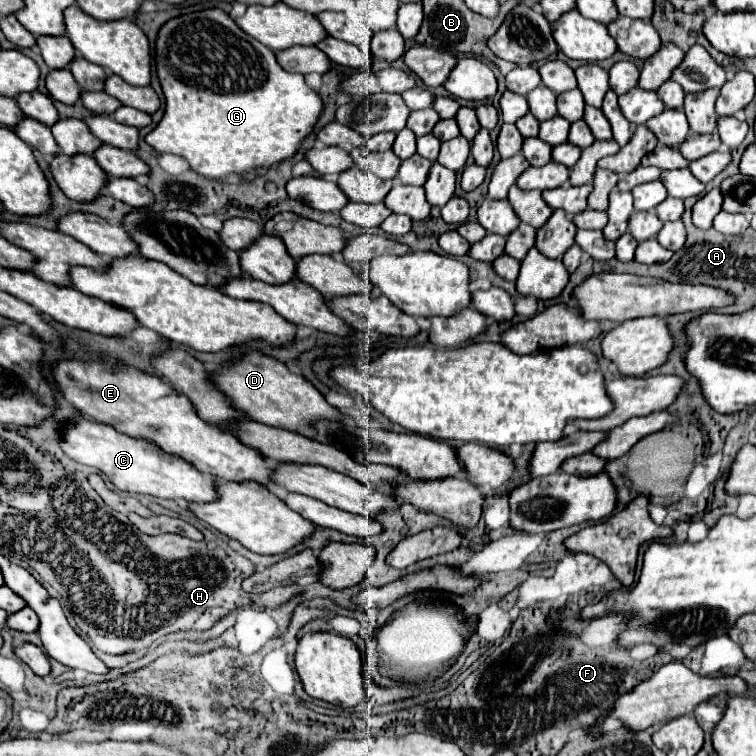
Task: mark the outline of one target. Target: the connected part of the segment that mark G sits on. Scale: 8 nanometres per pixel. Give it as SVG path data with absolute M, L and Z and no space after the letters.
M218 7L166 21L156 35L154 53L166 111L160 123L146 135L146 143L158 153L182 155L196 173L208 179L224 179L230 173L270 167L292 157L322 111L322 101L318 93L306 85L304 75L284 71L276 63L272 49L254 37L248 37L248 33Z

